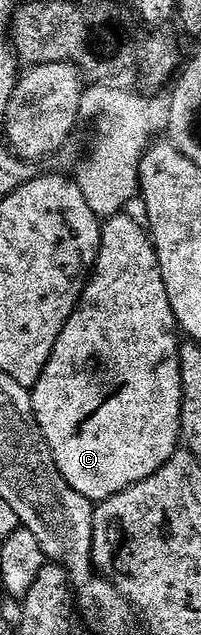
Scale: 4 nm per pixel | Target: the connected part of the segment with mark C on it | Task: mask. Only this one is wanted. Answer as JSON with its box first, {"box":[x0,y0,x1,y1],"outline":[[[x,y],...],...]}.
{"box":[30,212,181,502],"outline":[[[122,212],[113,214],[100,225],[99,250],[95,265],[83,288],[83,294],[75,305],[75,310],[65,320],[61,332],[51,349],[51,358],[45,364],[41,376],[34,386],[30,387],[31,407],[35,413],[37,424],[53,452],[54,462],[61,472],[62,478],[81,495],[92,502],[105,499],[116,494],[134,482],[140,482],[157,468],[161,468],[169,460],[169,456],[180,445],[179,417],[181,416],[181,372],[179,371],[179,344],[181,338],[177,333],[173,308],[169,304],[169,296],[165,292],[165,280],[161,280],[161,268],[157,262],[155,246],[152,245],[148,231],[129,219]]]}

